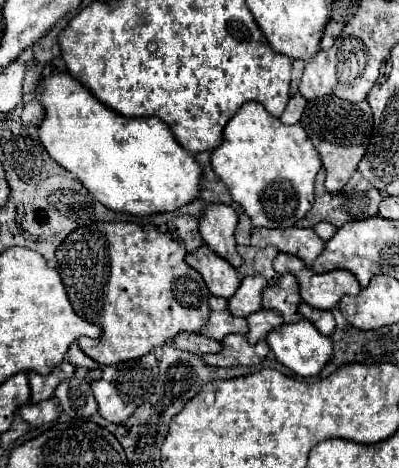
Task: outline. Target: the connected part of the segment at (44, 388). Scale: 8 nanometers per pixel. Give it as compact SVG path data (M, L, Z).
M63 361L61 365L57 365L49 375L39 375L35 371L29 371L29 385L31 385L31 401L45 401L49 397L53 397L55 387L63 381L73 377L75 367L69 365L69 361Z

